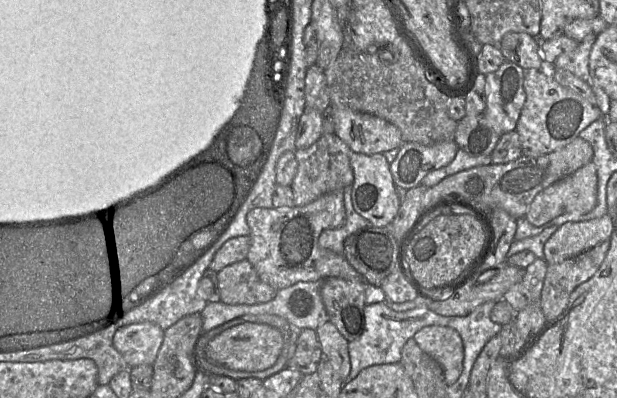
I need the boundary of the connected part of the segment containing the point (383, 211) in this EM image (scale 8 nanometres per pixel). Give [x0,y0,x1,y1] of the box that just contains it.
[350,153,401,227]

